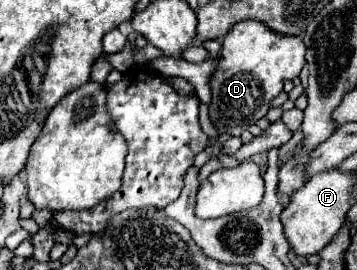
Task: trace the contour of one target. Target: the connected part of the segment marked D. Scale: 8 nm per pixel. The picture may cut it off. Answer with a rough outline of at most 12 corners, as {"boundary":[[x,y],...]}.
{"boundary":[[244,20],[222,38],[210,120],[240,136],[306,64],[300,36]]}

